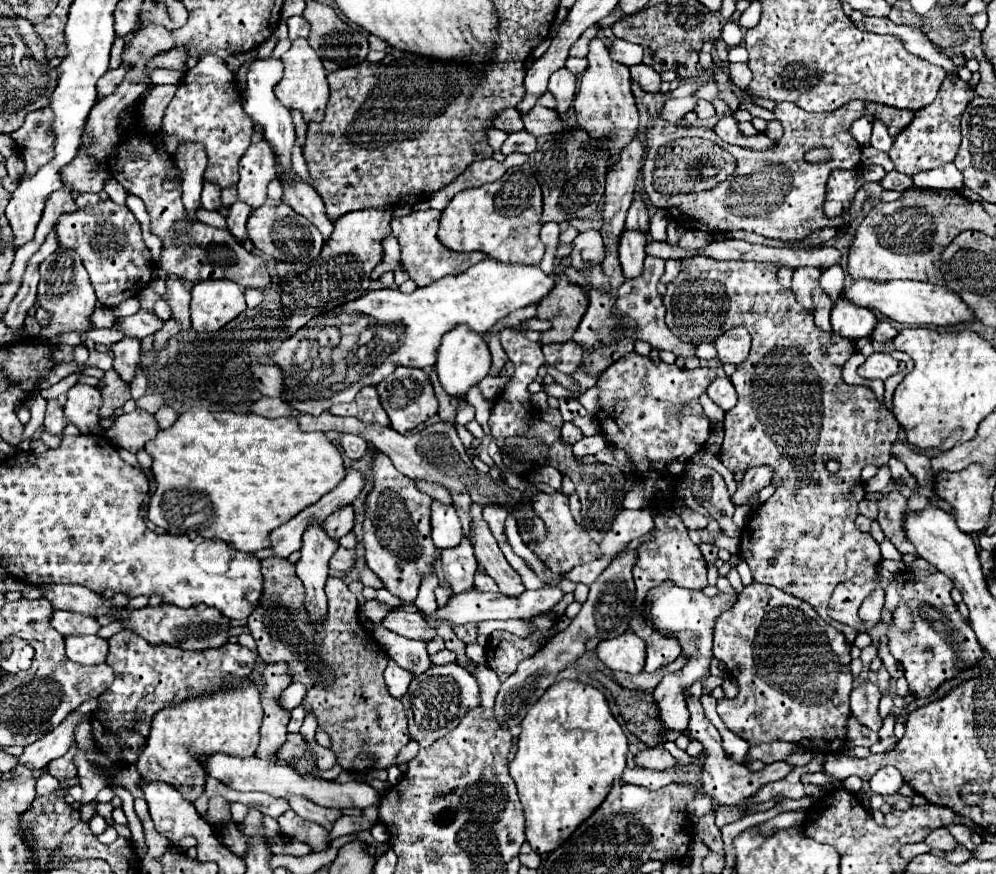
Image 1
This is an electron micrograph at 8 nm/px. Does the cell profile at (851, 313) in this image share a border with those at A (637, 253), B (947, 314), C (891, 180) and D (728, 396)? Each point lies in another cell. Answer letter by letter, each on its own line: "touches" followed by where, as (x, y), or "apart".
A: apart
B: touches (856, 304)
C: apart
D: apart

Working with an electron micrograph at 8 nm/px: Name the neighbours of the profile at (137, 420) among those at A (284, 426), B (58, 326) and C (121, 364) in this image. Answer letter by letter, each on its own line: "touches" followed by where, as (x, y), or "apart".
A: touches (151, 440)
B: apart
C: apart

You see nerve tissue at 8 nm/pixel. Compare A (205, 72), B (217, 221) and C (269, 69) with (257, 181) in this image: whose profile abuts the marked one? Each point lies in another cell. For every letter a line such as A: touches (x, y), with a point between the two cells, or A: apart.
A: touches (238, 163)
B: apart
C: touches (273, 151)

